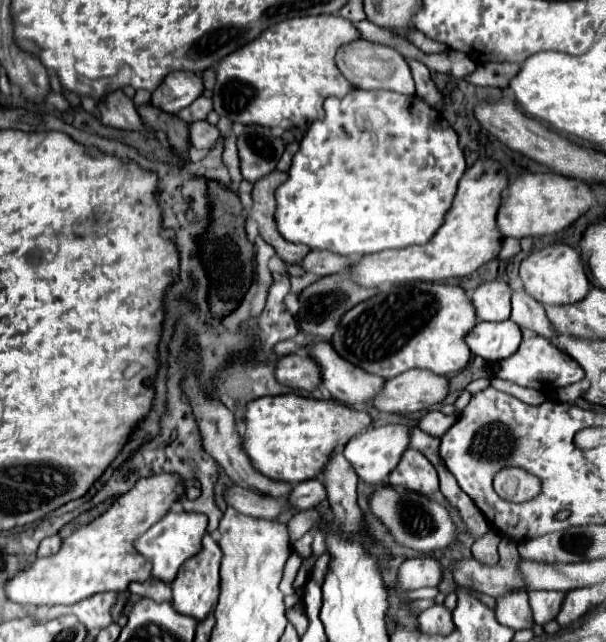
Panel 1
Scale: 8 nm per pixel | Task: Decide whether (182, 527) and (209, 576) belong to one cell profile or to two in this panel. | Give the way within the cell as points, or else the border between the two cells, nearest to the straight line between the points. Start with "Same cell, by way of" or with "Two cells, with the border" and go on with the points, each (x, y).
Two cells, with the border (170, 584), (175, 580), (183, 563), (197, 555), (201, 550), (202, 538), (206, 535), (206, 532)

